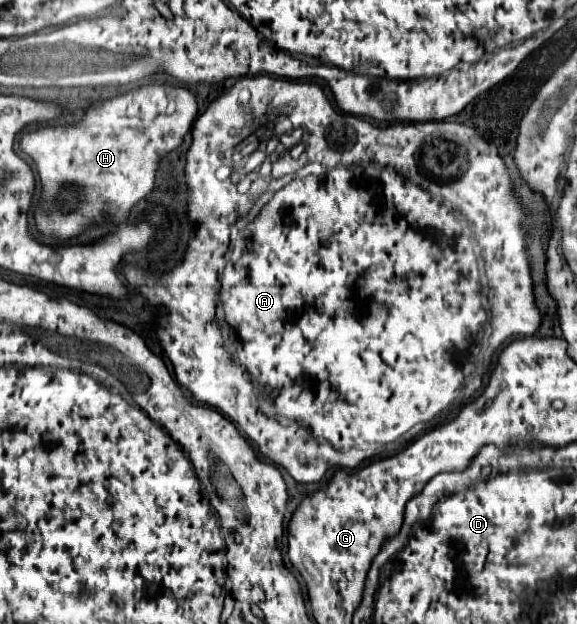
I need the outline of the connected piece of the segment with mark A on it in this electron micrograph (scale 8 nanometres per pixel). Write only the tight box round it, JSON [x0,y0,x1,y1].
[126,75,540,483]

